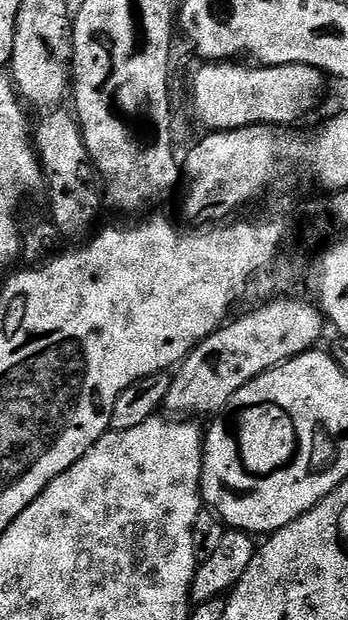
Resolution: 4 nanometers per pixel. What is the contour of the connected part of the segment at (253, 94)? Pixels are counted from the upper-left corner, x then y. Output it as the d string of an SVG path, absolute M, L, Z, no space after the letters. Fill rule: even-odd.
M204 63L192 77L192 117L204 131L241 129L247 125L292 127L320 101L326 74L309 65L266 65L246 69L242 63Z

